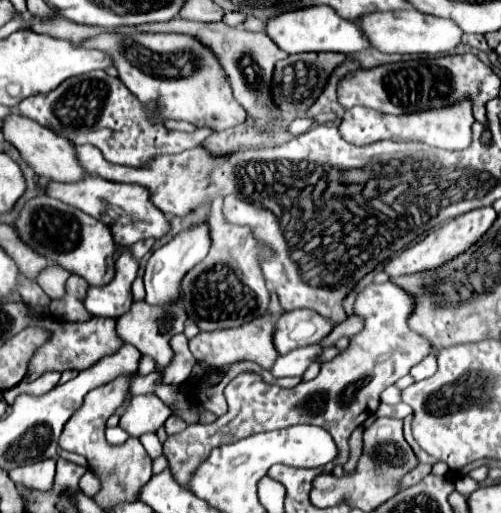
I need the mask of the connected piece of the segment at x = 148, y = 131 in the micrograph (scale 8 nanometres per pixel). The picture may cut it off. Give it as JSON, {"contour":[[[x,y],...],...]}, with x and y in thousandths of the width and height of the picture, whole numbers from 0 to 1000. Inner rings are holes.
{"contour":[[[184,138],[172,146],[132,154],[96,185],[68,185],[48,193],[36,205],[36,216],[40,224],[60,228],[80,244],[96,244],[112,259],[124,259],[148,283],[192,283],[216,314],[255,326],[283,326],[287,318],[299,318],[299,310],[307,310],[311,302],[363,298],[399,283],[427,259],[415,248],[403,248],[387,259],[363,259],[339,255],[327,244],[295,240],[279,197],[271,197],[271,189],[251,173],[251,166],[236,150],[220,150],[208,138]]]}

